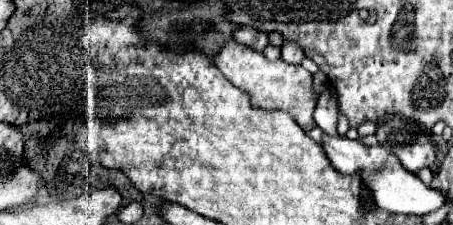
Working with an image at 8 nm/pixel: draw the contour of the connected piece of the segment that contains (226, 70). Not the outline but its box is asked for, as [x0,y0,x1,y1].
[213,41,317,129]

